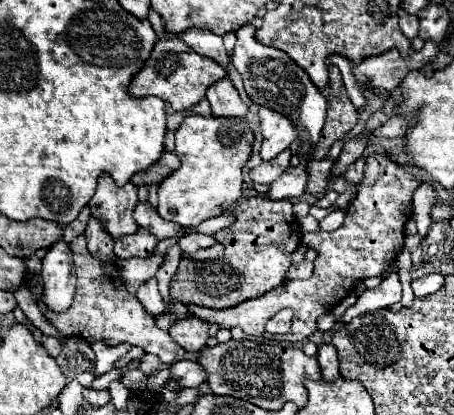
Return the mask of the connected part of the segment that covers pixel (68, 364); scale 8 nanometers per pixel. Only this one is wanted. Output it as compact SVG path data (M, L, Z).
M70 339L66 345L62 345L62 353L56 363L68 379L78 379L82 387L92 387L96 379L96 357L86 341Z

